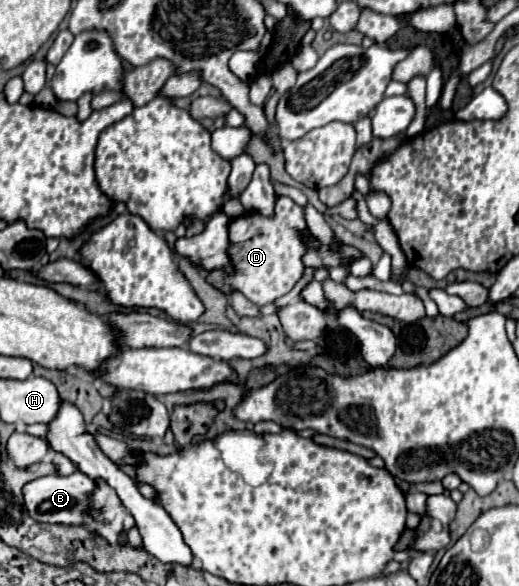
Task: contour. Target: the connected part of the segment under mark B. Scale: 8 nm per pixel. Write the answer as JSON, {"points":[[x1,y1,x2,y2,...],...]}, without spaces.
{"points":[[74,471,68,477,62,475,46,475,36,481,30,481,24,487,24,503,32,519,38,523,62,523,62,525,82,525,86,521,86,495,94,491,94,481,88,479,82,471]]}

